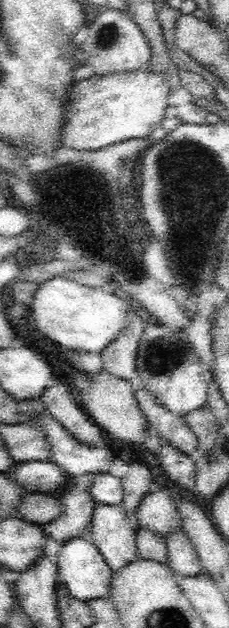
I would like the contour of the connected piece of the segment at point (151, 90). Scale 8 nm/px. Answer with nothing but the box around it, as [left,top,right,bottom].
[62,66,172,150]

